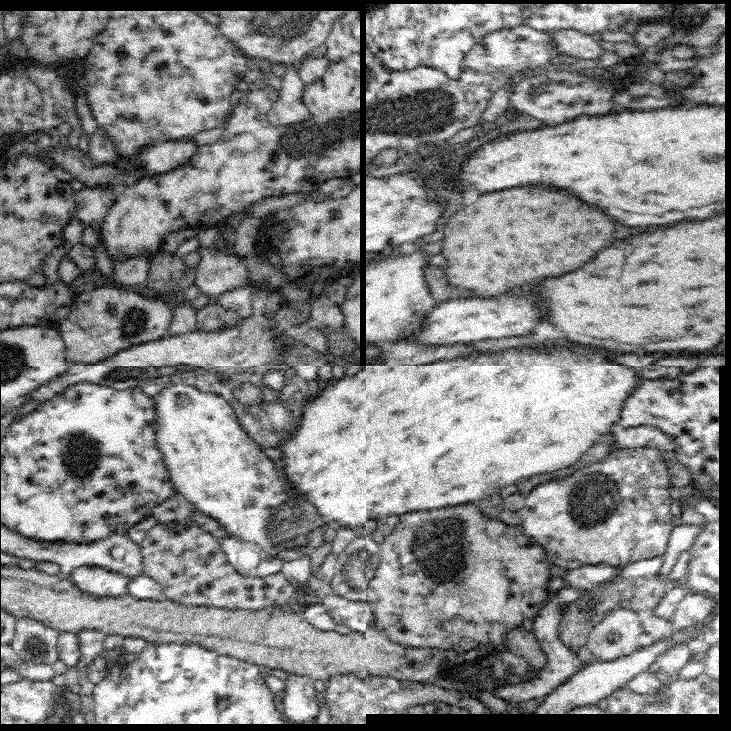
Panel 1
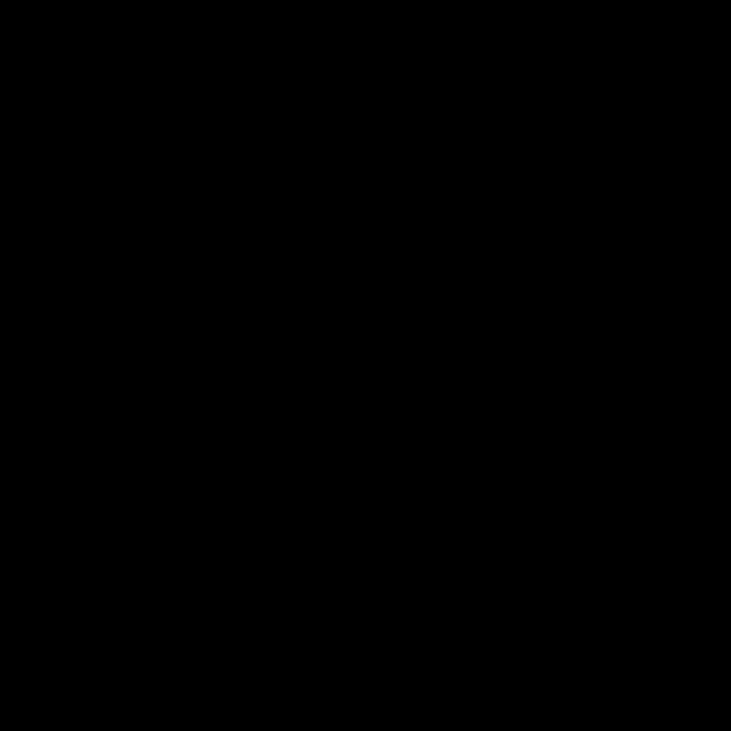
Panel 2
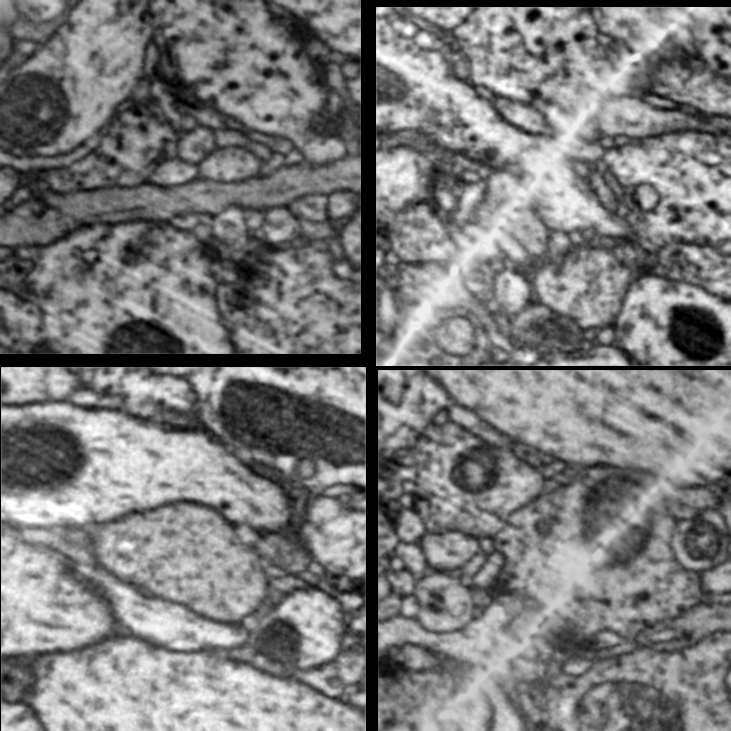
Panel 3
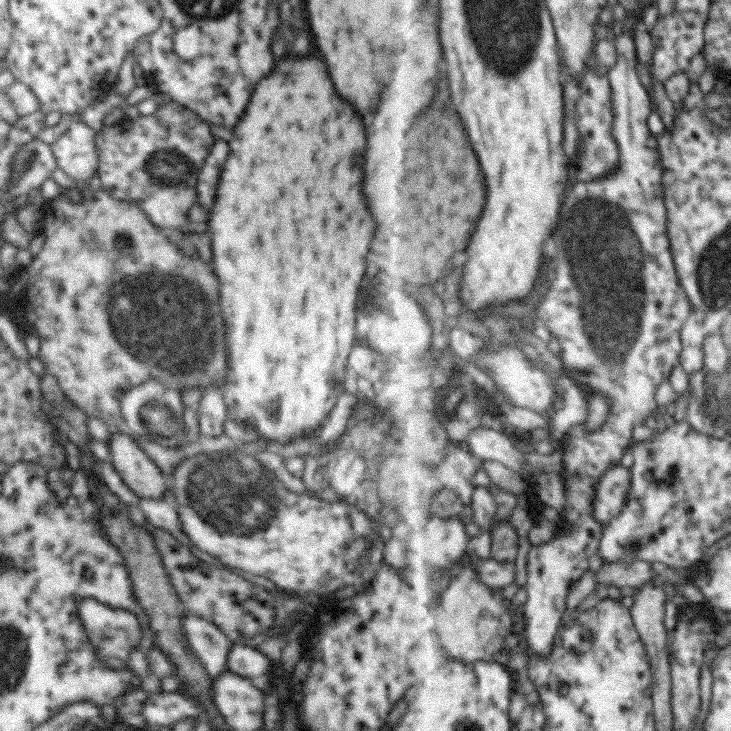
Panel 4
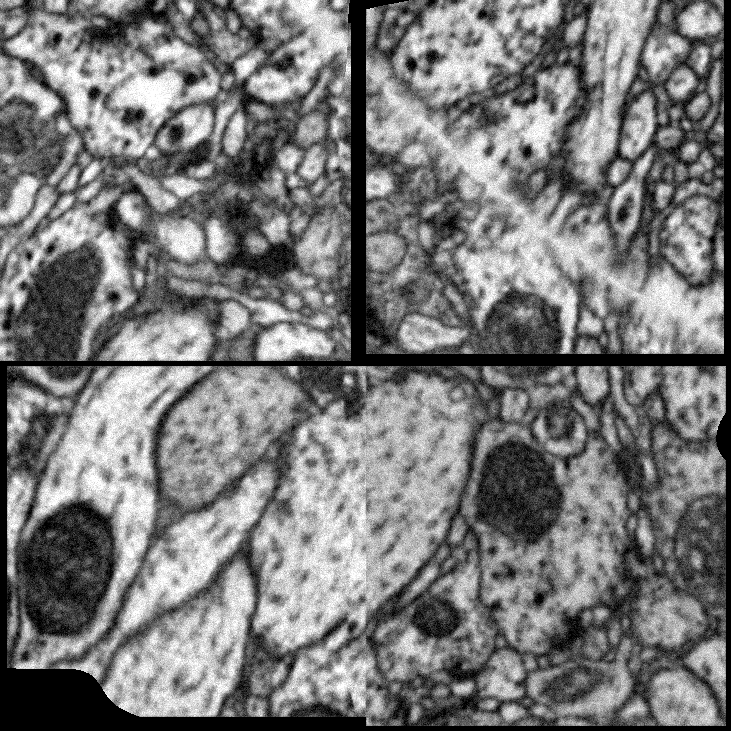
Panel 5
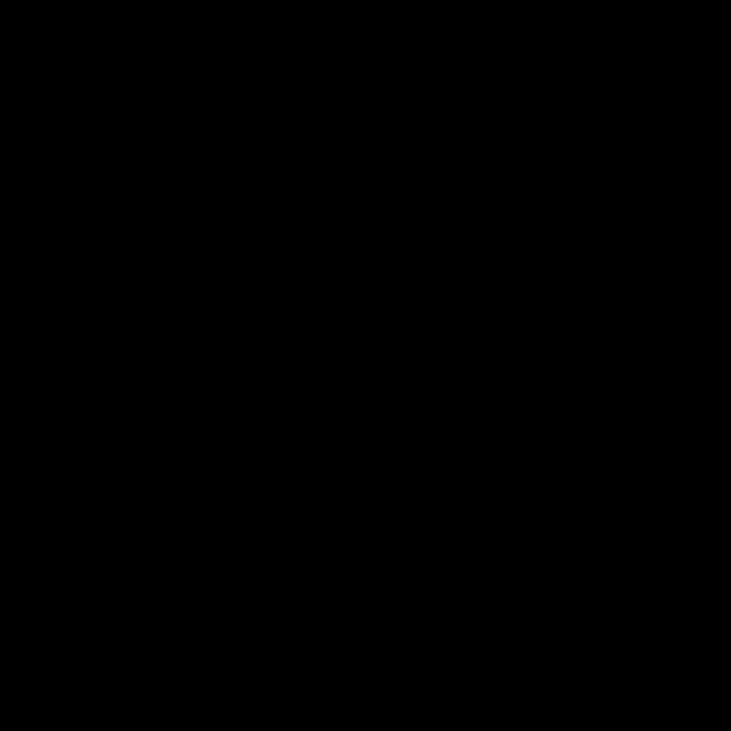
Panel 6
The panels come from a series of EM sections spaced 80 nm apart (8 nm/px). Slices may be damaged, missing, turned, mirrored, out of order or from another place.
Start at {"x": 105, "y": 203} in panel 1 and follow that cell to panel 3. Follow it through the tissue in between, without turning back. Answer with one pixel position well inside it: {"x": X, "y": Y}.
{"x": 531, "y": 39}

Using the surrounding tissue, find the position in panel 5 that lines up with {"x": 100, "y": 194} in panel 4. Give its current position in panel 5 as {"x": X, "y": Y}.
{"x": 506, "y": 625}

